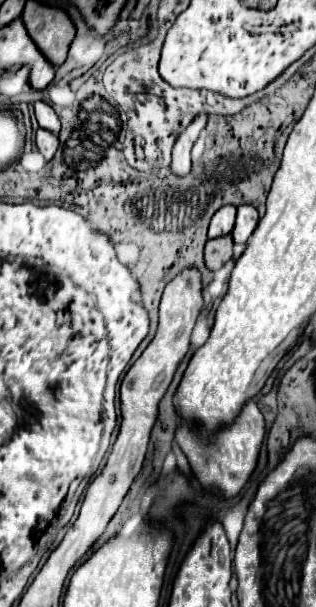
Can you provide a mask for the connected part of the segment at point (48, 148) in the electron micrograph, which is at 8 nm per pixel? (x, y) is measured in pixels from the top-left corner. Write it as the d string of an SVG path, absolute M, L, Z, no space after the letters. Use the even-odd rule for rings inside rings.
M43 128L37 130L37 138L35 138L35 142L37 142L37 148L43 152L43 156L45 156L47 160L53 158L53 154L55 154L55 150L57 150L57 146L59 146L57 136L55 136L53 132L43 130Z

